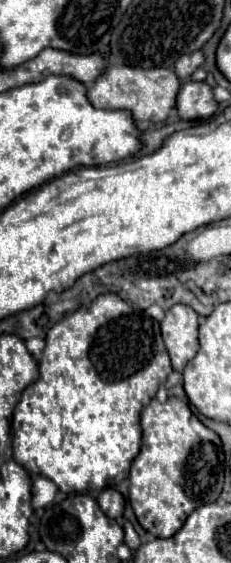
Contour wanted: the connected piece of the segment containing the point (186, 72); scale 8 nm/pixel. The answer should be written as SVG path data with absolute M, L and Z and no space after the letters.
M195 51L195 53L189 53L187 57L179 57L179 61L175 61L175 65L173 65L173 71L179 77L179 81L187 81L191 77L191 73L197 67L201 67L201 63L203 63L203 53Z

